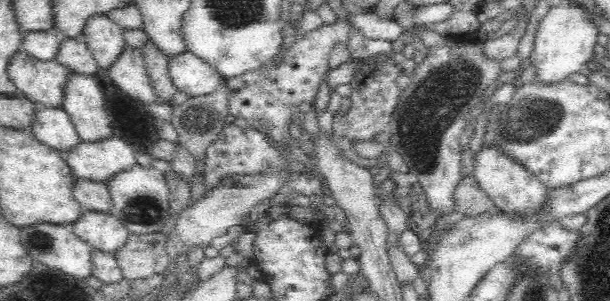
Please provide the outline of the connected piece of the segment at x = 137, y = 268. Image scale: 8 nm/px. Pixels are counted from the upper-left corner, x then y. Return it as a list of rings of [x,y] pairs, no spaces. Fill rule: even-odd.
[[[164,233],[140,236],[131,234],[128,244],[116,254],[124,280],[132,283],[137,279],[150,278],[153,277],[154,274],[164,273],[169,263],[173,262],[169,257],[167,240],[168,237],[166,239],[166,234]]]

